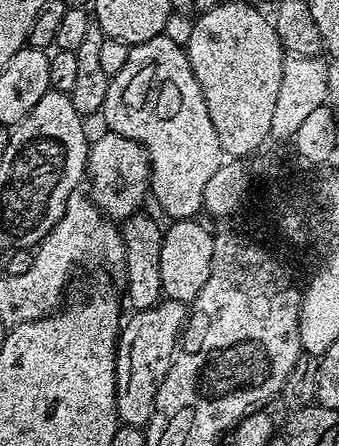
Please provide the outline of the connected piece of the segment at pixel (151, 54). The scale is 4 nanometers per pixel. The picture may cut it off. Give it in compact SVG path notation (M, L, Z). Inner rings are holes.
M164 33L131 47L121 73L110 76L101 118L107 122L106 130L129 137L129 141L137 141L147 150L147 159L151 162L150 198L155 198L168 220L174 221L196 218L200 214L198 211L204 210L205 187L213 173L223 166L225 156L221 141L217 141L217 129L213 129L213 121L209 118L209 109L205 109L201 85L197 85L197 77L193 77L193 65L189 65L187 52L169 36Z

